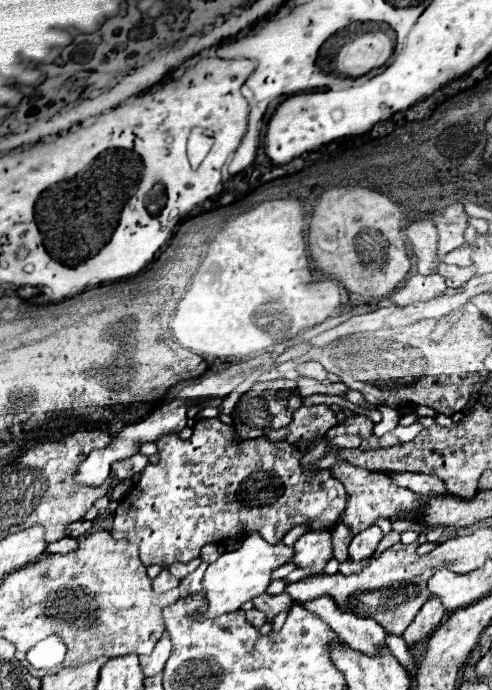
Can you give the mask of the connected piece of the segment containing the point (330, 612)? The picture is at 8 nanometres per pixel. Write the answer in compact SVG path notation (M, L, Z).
M320 596L312 602L304 604L310 612L324 618L324 622L340 636L344 644L354 650L360 650L368 656L376 656L386 648L388 632L368 618L358 618L354 614L336 610L336 604L328 596Z

